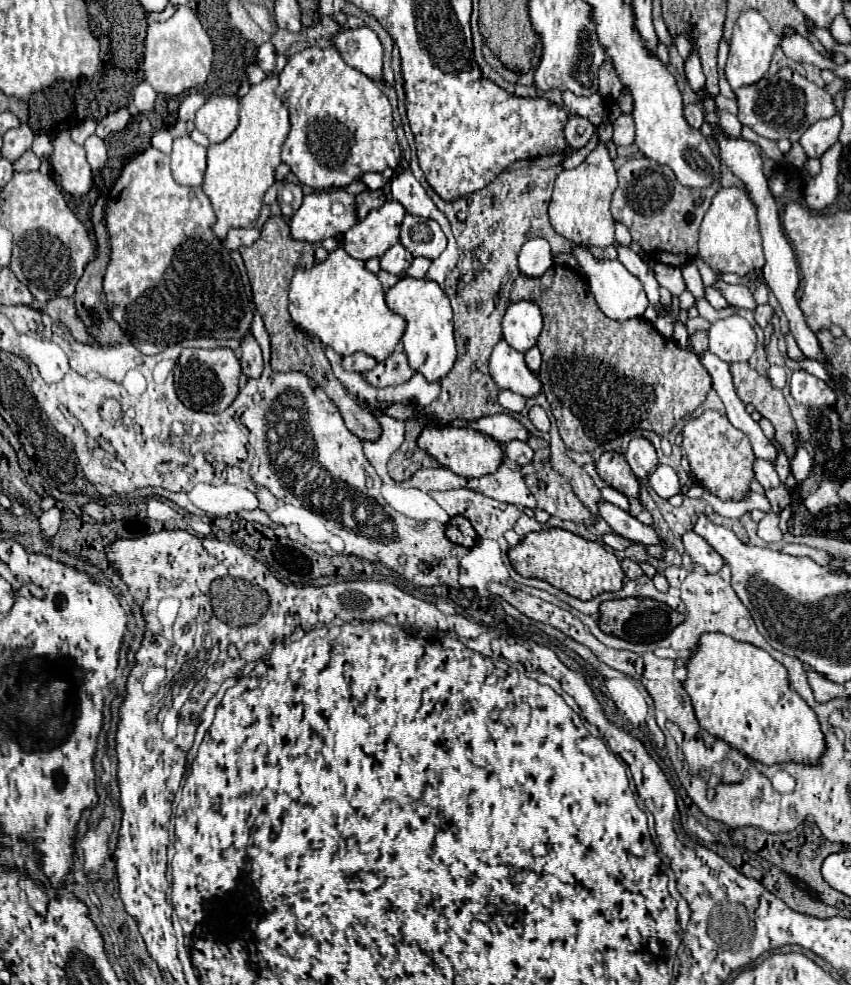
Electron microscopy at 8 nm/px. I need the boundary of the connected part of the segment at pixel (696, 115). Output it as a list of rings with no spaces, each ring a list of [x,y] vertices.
[[[692,103],[692,105],[686,105],[684,107],[684,117],[686,121],[694,127],[694,129],[700,129],[702,123],[704,123],[704,109],[700,103]]]

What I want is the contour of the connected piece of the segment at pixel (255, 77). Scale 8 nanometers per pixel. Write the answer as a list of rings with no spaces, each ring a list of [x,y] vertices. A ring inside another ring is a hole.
[[[256,63],[246,65],[244,71],[246,71],[246,77],[248,77],[248,83],[260,83],[260,81],[266,77],[266,73],[264,73]]]

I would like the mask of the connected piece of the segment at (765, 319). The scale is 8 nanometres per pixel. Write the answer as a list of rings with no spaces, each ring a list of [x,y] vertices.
[[[758,305],[756,311],[754,311],[754,319],[764,329],[770,323],[770,319],[772,319],[772,307],[770,305]]]

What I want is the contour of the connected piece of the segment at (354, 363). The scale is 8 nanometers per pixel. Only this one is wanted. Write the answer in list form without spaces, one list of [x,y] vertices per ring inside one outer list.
[[[366,353],[348,355],[348,357],[344,357],[344,361],[342,361],[342,367],[344,367],[346,371],[356,371],[356,373],[366,373],[366,371],[374,369],[374,365],[376,365],[376,359],[370,357],[370,355],[366,355]]]

